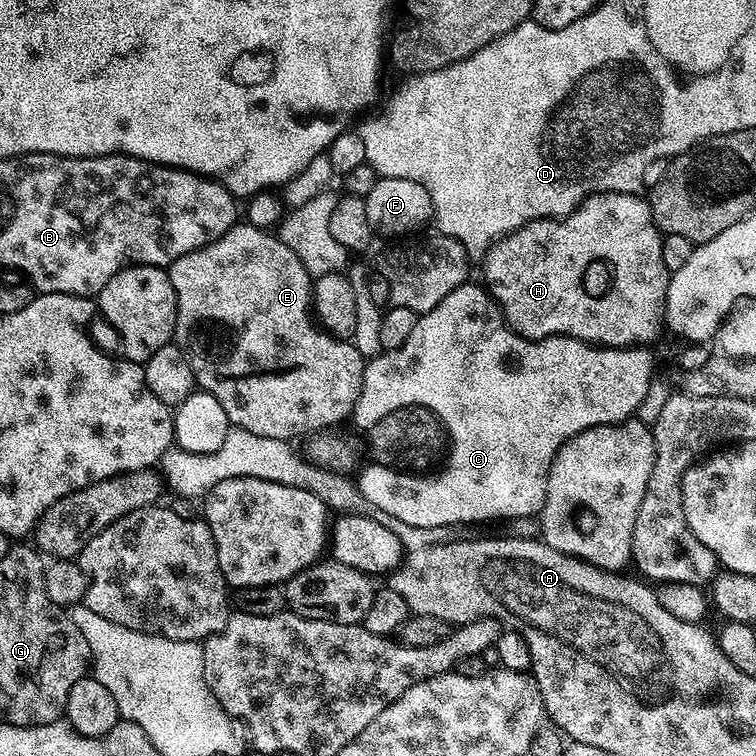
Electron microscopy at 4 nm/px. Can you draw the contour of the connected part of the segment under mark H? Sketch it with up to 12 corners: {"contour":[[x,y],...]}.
{"contour":[[599,192],[483,257],[527,340],[651,345],[670,274],[643,195]]}

